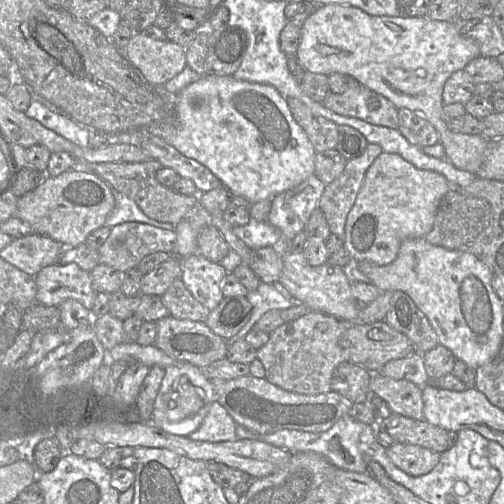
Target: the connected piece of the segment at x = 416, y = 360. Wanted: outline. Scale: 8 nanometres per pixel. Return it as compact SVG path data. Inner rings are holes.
M418 353L394 359L387 362L379 371L382 375L395 380L408 380L417 386L424 386L429 382L423 362L423 356Z

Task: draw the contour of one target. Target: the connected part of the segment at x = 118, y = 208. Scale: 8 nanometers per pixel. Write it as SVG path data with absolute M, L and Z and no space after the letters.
M113 190L115 206L105 220L105 226L112 228L124 222L140 222L161 229L174 230L175 226L166 222L159 222L149 218L139 206L125 194Z

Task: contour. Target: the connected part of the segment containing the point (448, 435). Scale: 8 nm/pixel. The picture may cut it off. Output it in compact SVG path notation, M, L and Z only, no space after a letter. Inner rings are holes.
M391 412L391 414L377 422L376 428L387 432L395 443L413 444L431 449L439 454L450 449L457 440L457 433L432 425L424 420L416 420Z

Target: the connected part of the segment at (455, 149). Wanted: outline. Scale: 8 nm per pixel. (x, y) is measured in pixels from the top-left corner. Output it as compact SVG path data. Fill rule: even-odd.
M318 5L305 20L301 40L297 49L297 60L305 71L330 75L348 74L360 84L390 100L398 109L408 108L430 122L439 134L439 142L444 146L446 158L457 169L476 173L486 158L489 140L482 135L467 135L452 131L443 115L443 89L447 79L456 71L480 56L476 41L464 37L459 31L459 23L431 20L426 16L409 17L371 16L350 5Z

